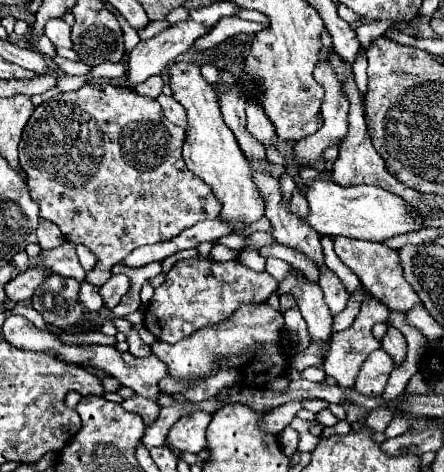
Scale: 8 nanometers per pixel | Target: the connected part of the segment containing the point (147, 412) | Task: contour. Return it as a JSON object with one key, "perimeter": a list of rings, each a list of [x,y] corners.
{"perimeter":[[[138,394],[134,398],[124,400],[122,408],[128,410],[128,412],[134,412],[138,416],[142,416],[142,420],[144,420],[146,426],[150,426],[158,418],[158,414],[160,414],[160,406],[156,402],[150,402],[150,400],[146,400],[146,398],[138,396]]]}

